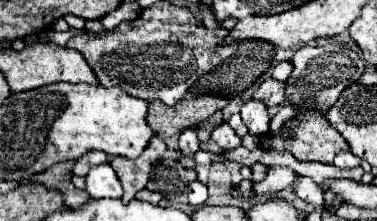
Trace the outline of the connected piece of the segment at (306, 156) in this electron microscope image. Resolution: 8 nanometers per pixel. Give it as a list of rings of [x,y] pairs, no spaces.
[[[306,113],[298,127],[292,129],[292,141],[284,143],[280,139],[280,131],[274,135],[264,135],[260,143],[266,149],[274,151],[290,151],[298,161],[322,161],[332,163],[334,155],[348,149],[348,143],[344,137],[330,127],[328,119],[320,117],[318,113]]]

